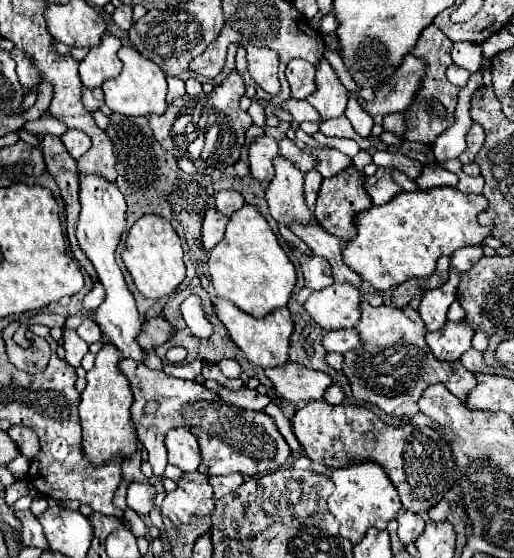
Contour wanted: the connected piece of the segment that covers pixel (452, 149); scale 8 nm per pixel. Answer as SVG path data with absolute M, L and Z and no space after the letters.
M482 56L482 62L480 62L480 70L472 72L470 78L468 78L468 84L460 90L458 94L458 106L456 106L456 124L452 128L448 128L446 132L442 132L432 150L434 150L434 156L438 162L444 162L448 158L458 158L464 150L466 150L466 132L468 132L468 126L472 124L472 118L470 118L470 98L472 94L482 86L482 76L484 76L484 68L488 68L488 58Z

